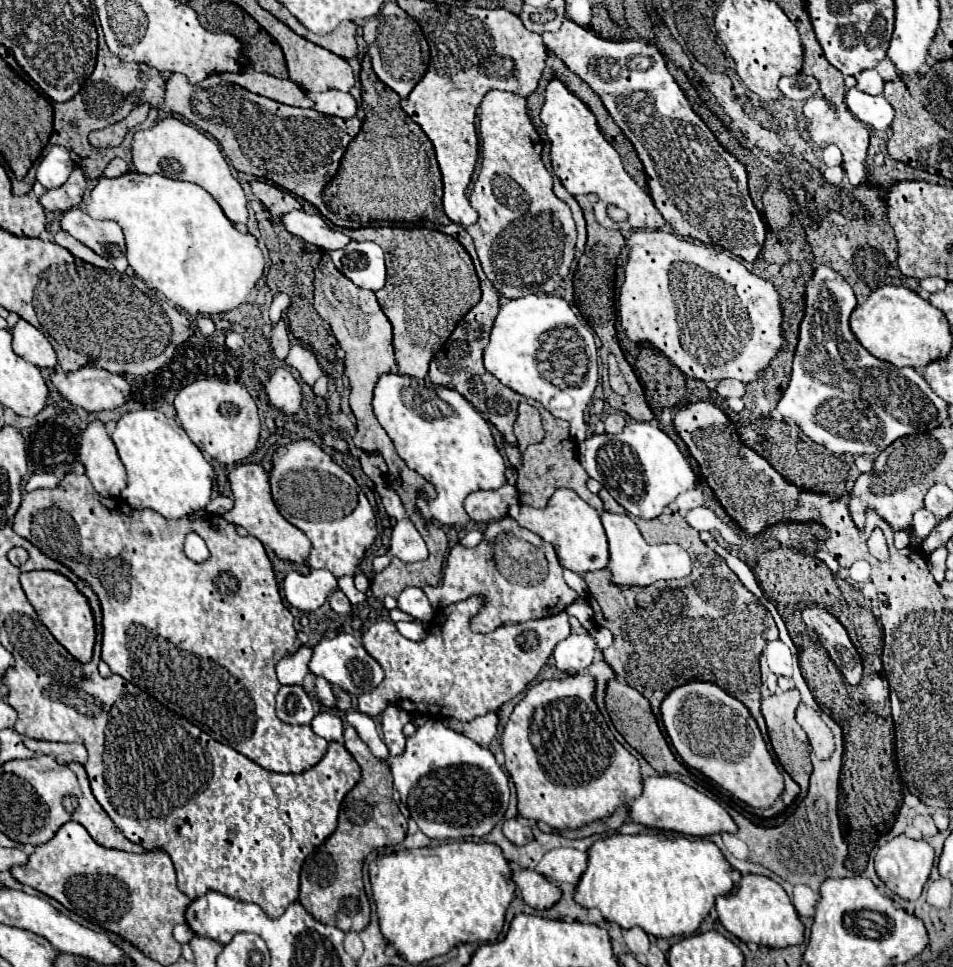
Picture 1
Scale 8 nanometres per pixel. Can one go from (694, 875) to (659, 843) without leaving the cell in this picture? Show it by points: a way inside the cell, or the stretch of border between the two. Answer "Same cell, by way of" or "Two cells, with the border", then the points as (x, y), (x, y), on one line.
Same cell, by way of (672, 864)

